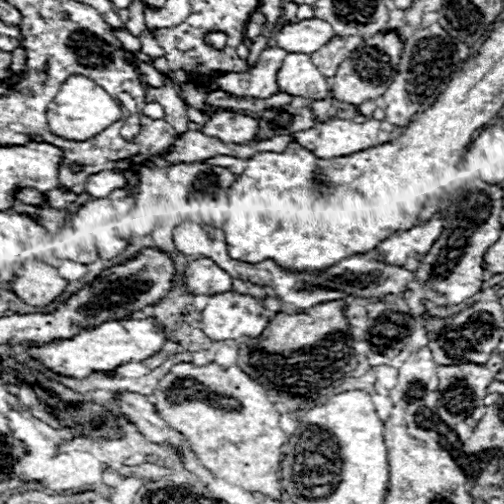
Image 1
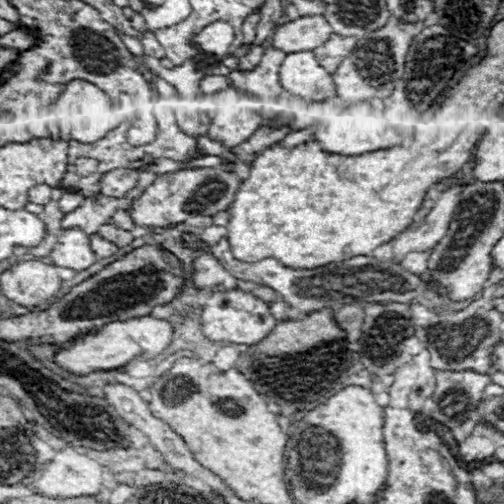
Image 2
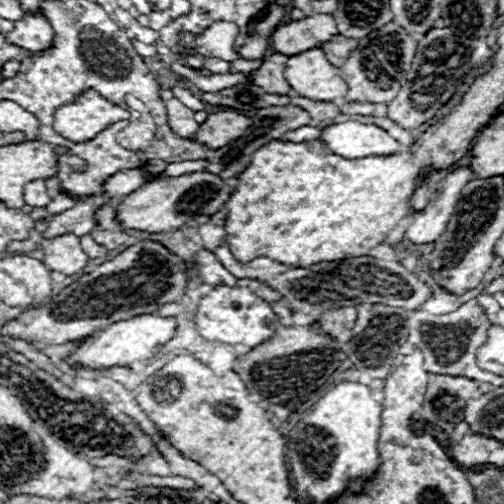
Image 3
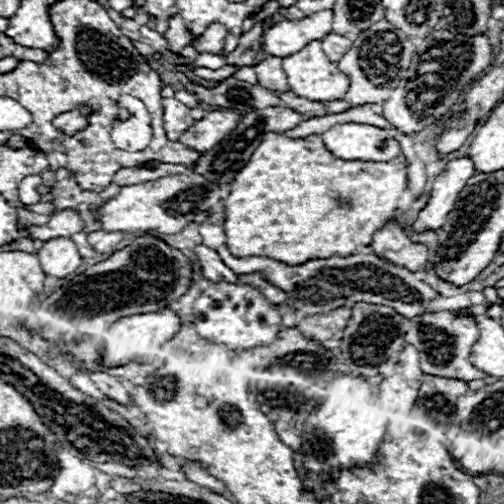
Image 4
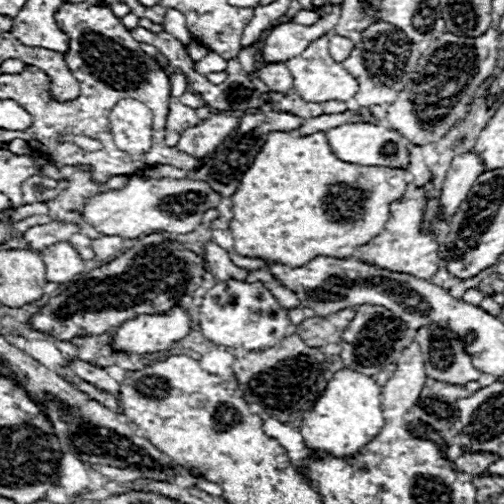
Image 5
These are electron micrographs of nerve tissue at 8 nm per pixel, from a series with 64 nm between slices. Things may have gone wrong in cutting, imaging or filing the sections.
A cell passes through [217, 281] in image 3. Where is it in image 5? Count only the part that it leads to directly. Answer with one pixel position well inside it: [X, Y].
[217, 261]

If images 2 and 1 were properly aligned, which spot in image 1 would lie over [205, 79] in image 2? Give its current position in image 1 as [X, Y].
[205, 80]

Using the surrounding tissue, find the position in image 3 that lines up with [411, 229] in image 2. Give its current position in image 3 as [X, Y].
[406, 229]

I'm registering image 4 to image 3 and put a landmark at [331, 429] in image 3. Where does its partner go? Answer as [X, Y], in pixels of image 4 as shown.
[335, 430]

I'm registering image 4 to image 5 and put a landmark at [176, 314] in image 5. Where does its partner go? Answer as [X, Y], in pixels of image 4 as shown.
[172, 313]

